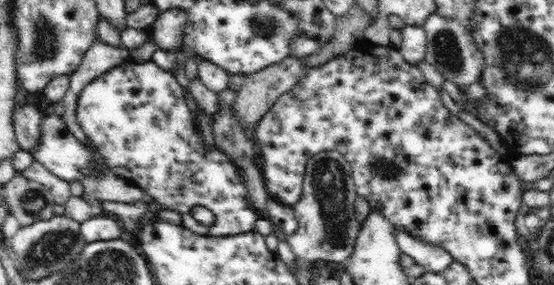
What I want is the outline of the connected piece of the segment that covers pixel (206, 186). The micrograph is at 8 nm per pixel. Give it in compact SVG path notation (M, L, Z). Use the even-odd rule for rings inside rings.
M129 56L119 66L114 66L85 86L75 116L85 138L91 139L91 144L104 159L104 164L130 185L141 189L148 201L177 211L185 228L208 237L249 232L255 228L259 212L249 203L241 169L235 167L225 151L217 149L215 145L210 149L205 147L203 135L195 127L195 119L187 106L185 93L173 73L163 70L152 60L141 63ZM193 206L209 208L216 216L213 225L205 226L197 221L190 213Z

